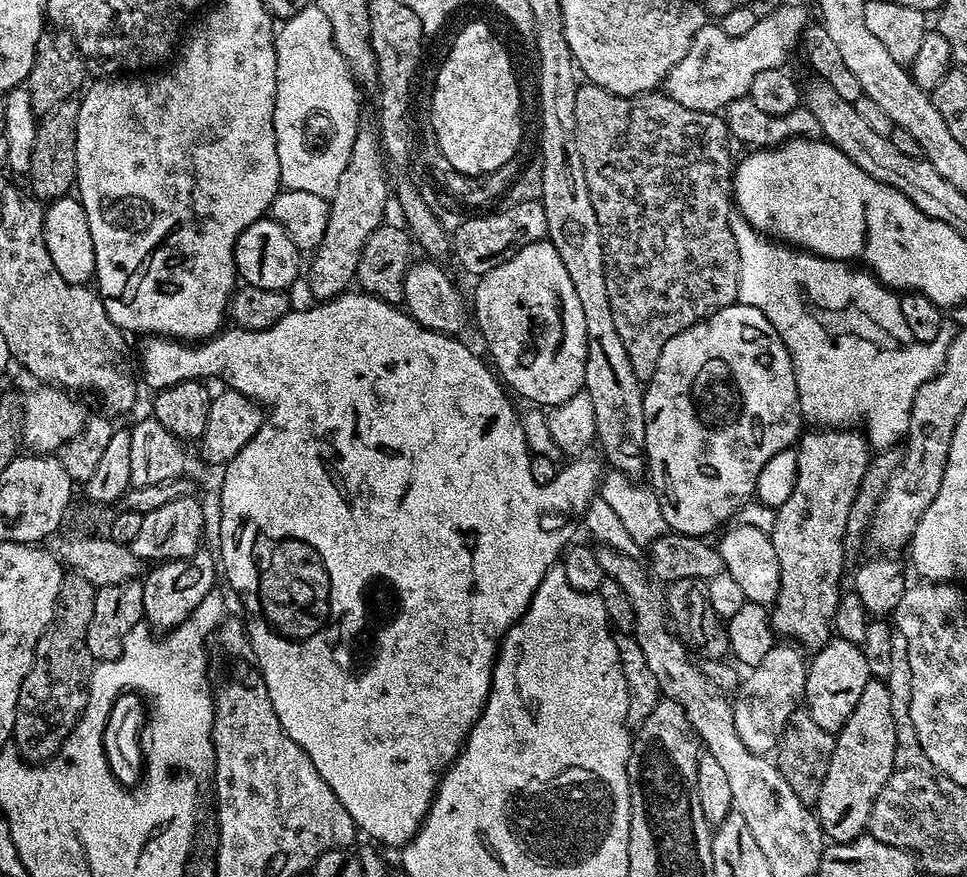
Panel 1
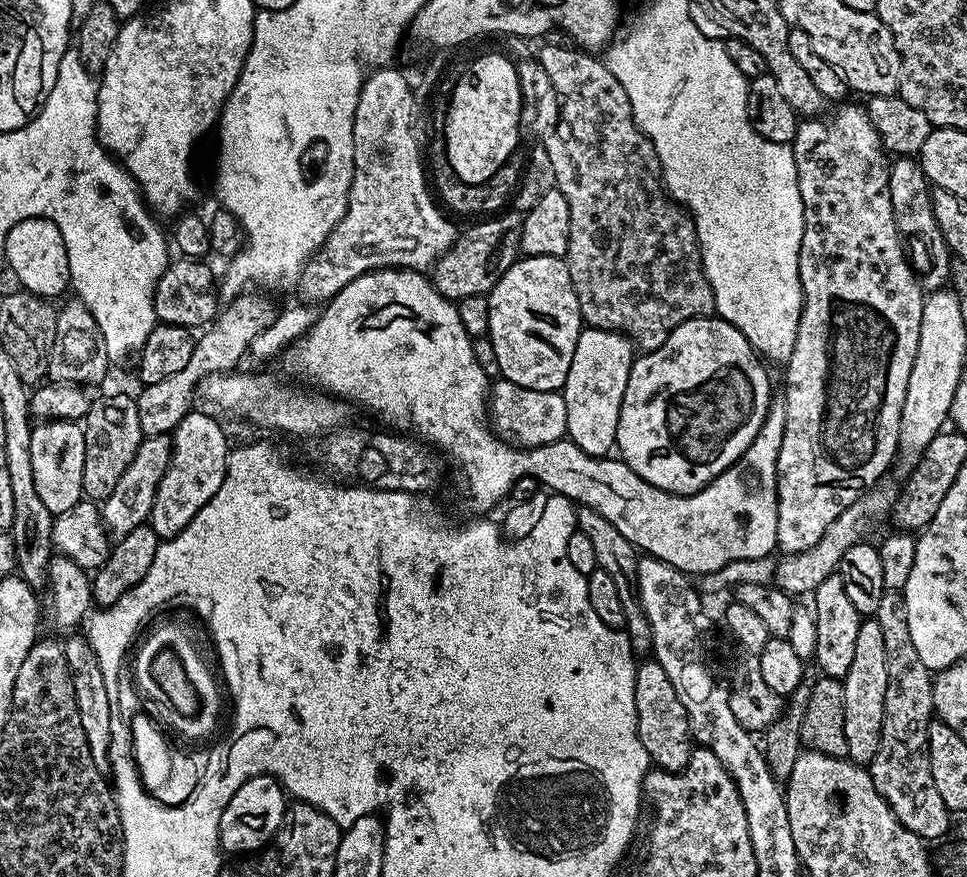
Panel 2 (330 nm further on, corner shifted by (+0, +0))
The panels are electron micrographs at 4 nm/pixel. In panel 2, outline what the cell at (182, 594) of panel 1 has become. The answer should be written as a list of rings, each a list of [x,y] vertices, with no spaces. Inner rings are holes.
[[[199,410],[188,412],[186,418],[182,418],[182,422],[178,422],[171,437],[172,461],[168,463],[168,469],[162,476],[162,482],[156,487],[154,506],[147,519],[147,523],[152,525],[154,534],[158,534],[161,540],[169,540],[180,535],[182,530],[186,530],[192,519],[198,514],[198,510],[202,510],[202,506],[206,506],[206,502],[210,502],[210,498],[214,498],[214,494],[218,494],[218,490],[222,490],[222,482],[228,473],[230,443],[228,444],[228,436],[224,433],[223,426],[214,417],[207,416],[206,413],[199,412]]]

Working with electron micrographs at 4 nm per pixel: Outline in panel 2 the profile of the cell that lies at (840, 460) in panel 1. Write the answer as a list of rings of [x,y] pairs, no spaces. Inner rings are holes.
[[[841,103],[832,113],[804,118],[796,125],[796,136],[790,145],[794,154],[794,166],[798,170],[798,194],[802,194],[804,229],[800,247],[800,285],[804,291],[804,305],[798,322],[798,334],[794,350],[790,354],[784,376],[784,397],[782,403],[786,410],[786,430],[782,430],[782,450],[778,450],[778,470],[776,471],[776,493],[778,494],[778,538],[776,547],[781,553],[796,556],[799,552],[810,550],[826,528],[842,510],[850,507],[855,500],[877,483],[884,471],[893,467],[897,459],[896,443],[902,422],[902,402],[906,402],[906,386],[910,382],[910,370],[914,370],[914,358],[918,354],[920,319],[924,309],[926,293],[912,273],[908,263],[902,234],[894,222],[894,206],[890,206],[888,189],[889,157],[878,138],[878,130],[868,117],[867,107]]]

